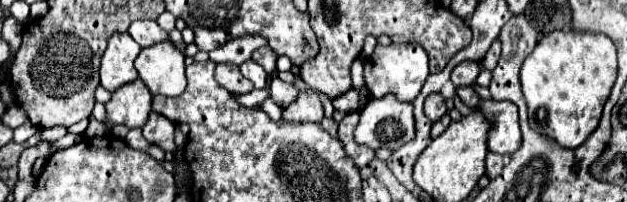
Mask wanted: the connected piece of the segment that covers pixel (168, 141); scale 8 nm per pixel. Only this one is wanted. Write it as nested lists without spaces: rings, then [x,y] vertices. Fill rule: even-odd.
[[[151,113],[143,127],[143,135],[149,143],[161,147],[163,151],[175,151],[175,125],[167,117]]]

